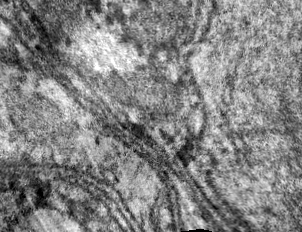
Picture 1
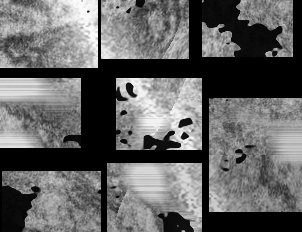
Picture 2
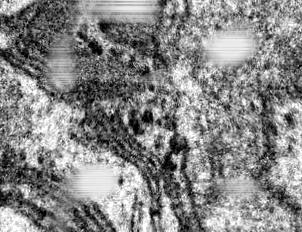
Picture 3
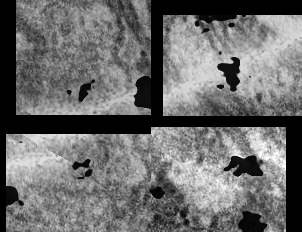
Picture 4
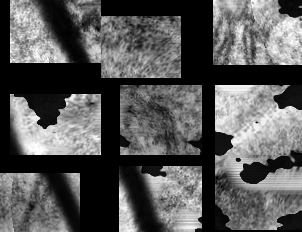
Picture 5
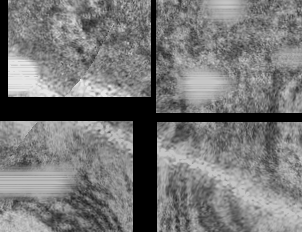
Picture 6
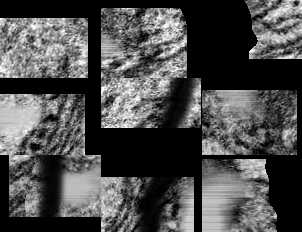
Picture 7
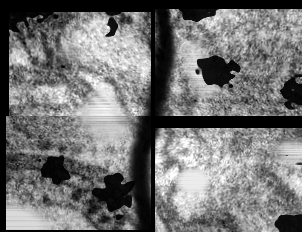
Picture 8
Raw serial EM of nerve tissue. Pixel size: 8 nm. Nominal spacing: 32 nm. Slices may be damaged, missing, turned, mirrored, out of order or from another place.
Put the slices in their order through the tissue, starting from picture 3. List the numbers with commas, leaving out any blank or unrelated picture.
3, 6, 2, 5, 1, 4, 7, 8

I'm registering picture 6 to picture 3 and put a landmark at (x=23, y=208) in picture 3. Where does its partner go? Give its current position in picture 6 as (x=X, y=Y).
(x=35, y=211)

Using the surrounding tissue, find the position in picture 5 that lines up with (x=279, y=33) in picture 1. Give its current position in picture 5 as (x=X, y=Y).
(x=129, y=44)

